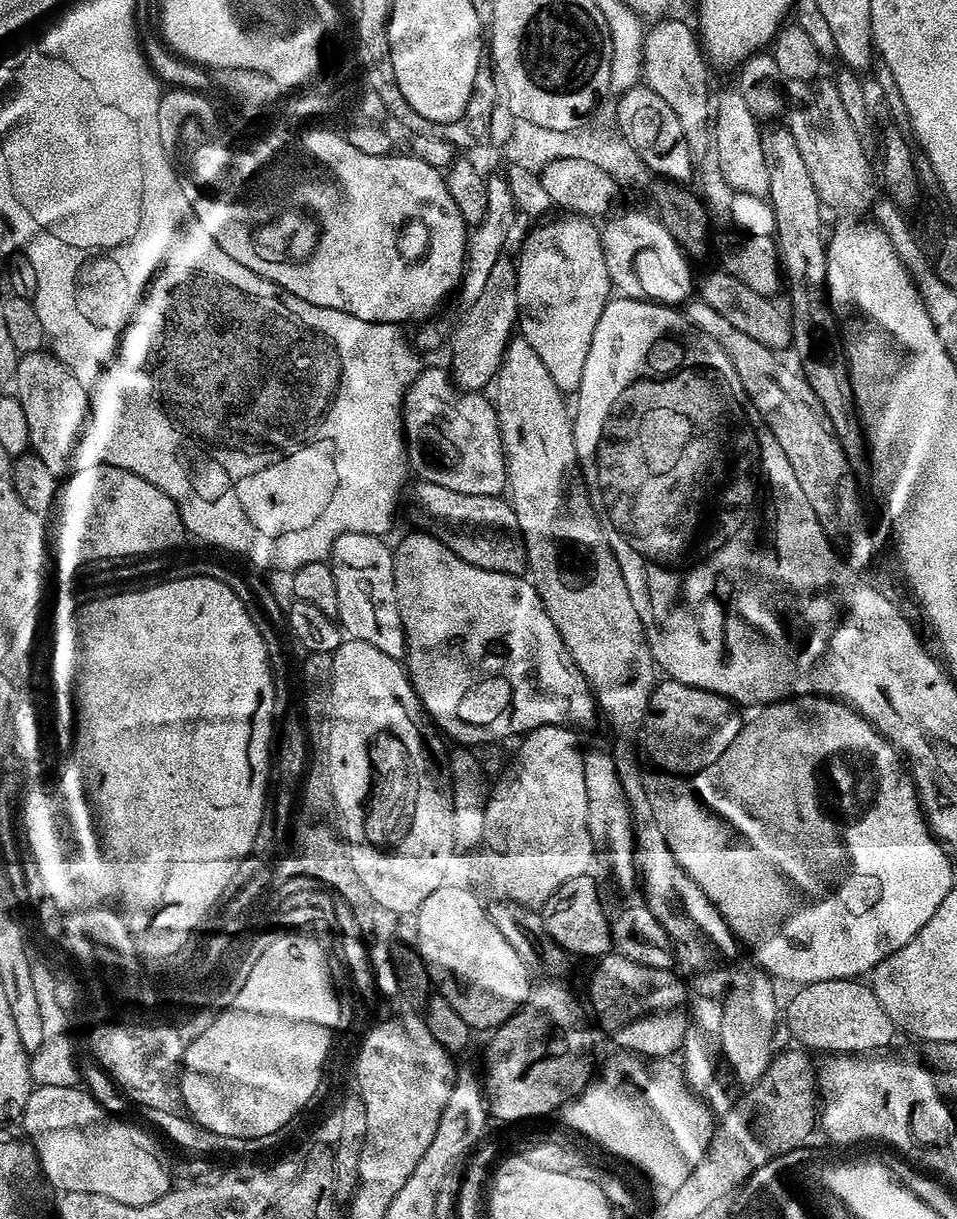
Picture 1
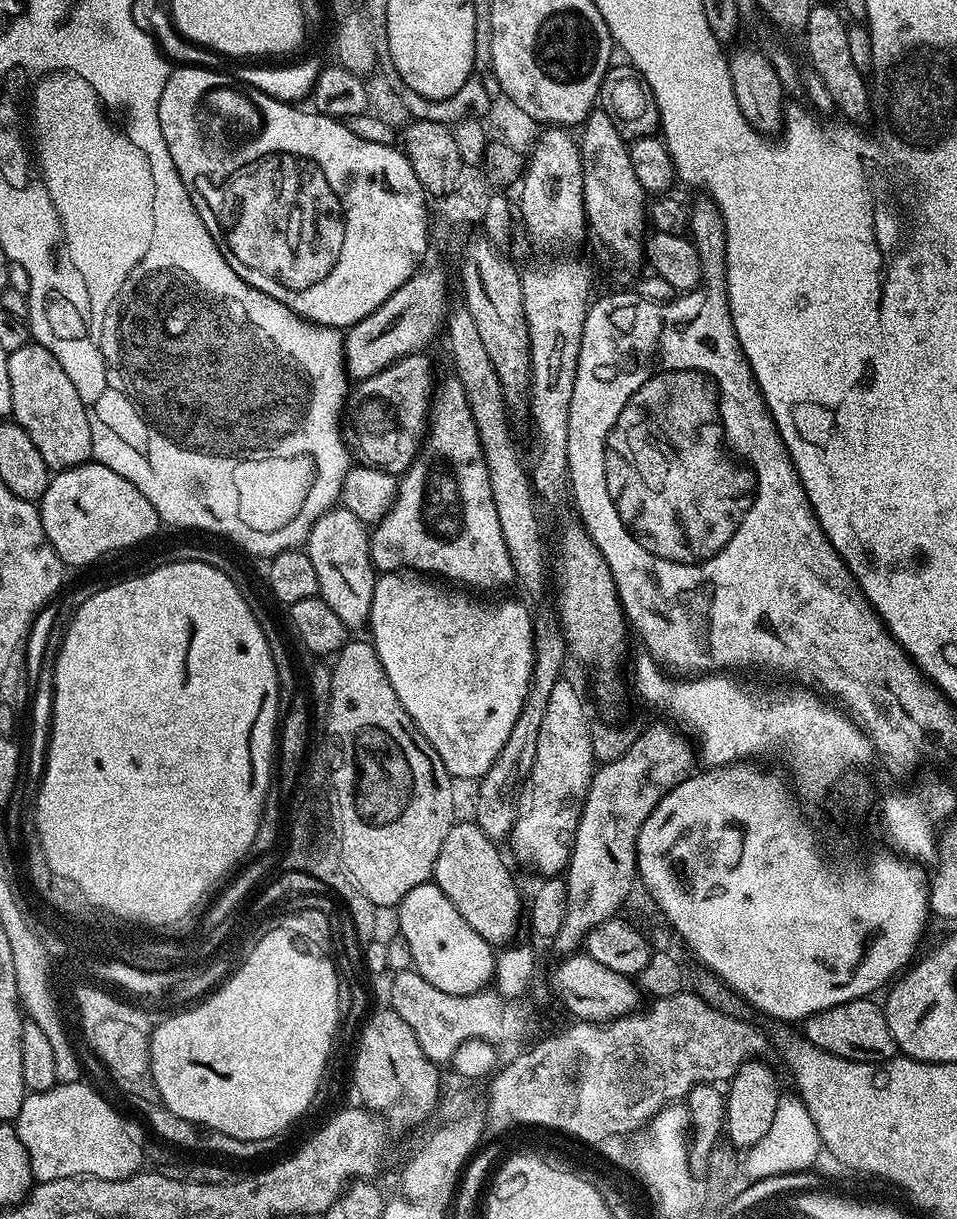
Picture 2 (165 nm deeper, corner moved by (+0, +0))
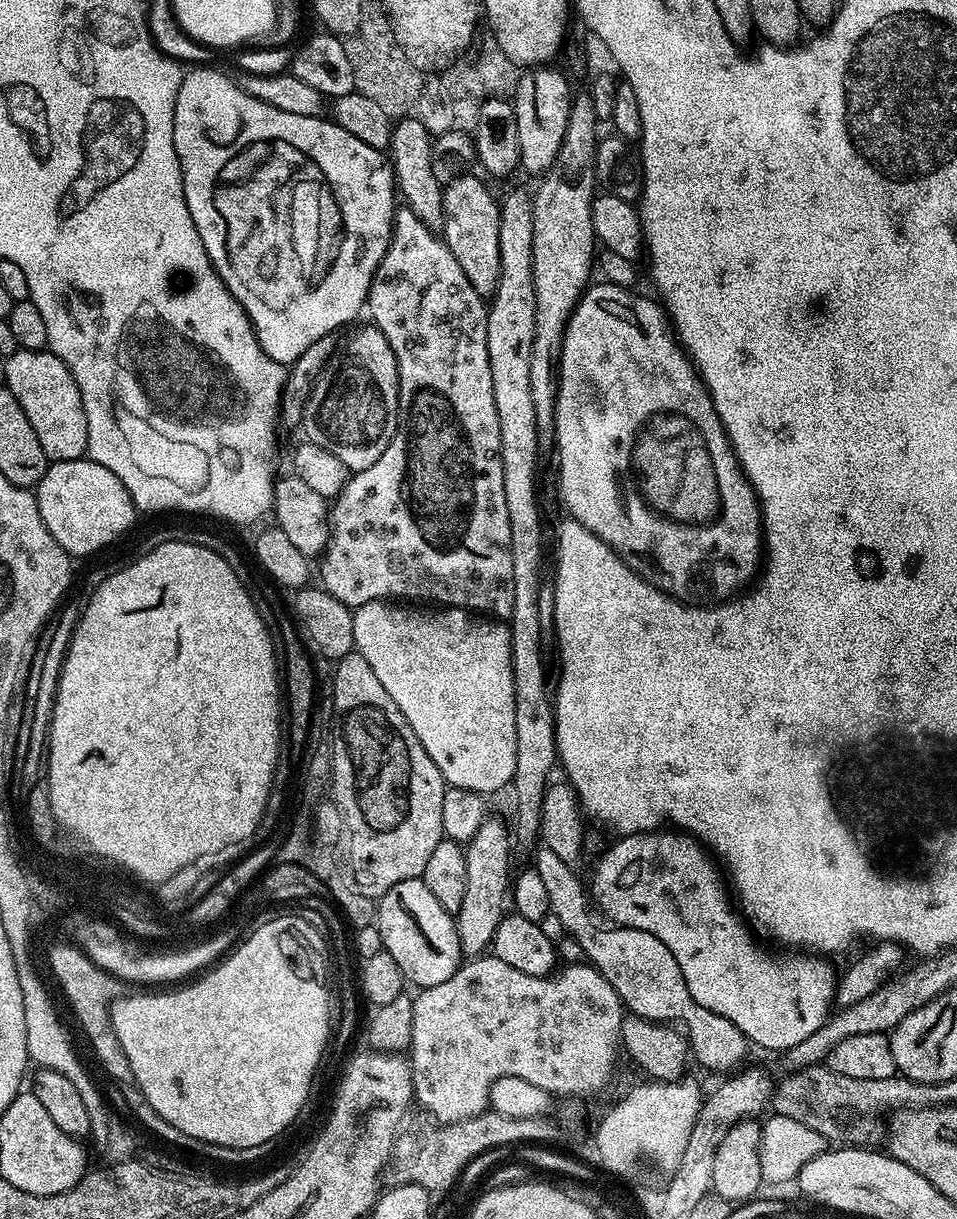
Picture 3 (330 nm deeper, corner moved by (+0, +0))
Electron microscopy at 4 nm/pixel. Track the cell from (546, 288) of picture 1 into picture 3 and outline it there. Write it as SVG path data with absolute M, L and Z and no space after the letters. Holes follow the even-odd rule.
M537 66L525 71L516 81L514 107L518 122L518 146L520 147L519 167L528 172L543 174L558 158L558 146L566 136L566 122L572 96L568 92L569 77L556 66Z

